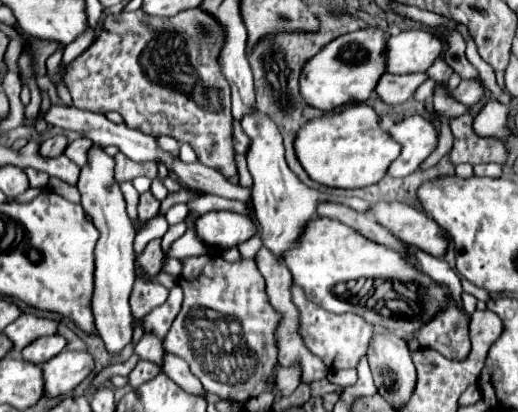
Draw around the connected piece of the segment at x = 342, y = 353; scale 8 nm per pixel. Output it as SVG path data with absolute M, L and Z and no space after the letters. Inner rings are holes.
M294 285L292 287L292 299L296 307L300 309L300 335L304 339L304 345L320 357L328 369L350 369L360 363L360 359L366 353L368 341L372 337L374 327L366 323L362 317L354 313L344 313L344 315L334 315L318 307L316 303L310 303L302 291L302 287Z

